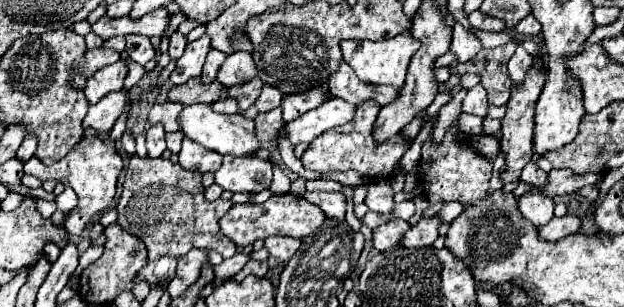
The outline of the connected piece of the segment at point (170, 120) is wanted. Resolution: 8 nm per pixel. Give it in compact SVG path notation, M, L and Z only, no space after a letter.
M160 103L160 105L154 105L150 115L148 115L148 121L152 125L162 121L166 131L180 131L178 113L182 113L182 109L184 109L182 103Z

